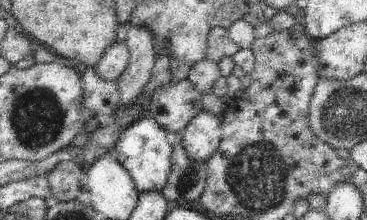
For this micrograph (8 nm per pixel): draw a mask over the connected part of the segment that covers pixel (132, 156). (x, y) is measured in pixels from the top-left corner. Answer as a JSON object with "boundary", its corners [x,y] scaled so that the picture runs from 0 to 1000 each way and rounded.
{"boundary":[[[403,523],[360,559],[319,636],[313,723],[354,786],[381,877],[441,873],[469,755],[471,659],[458,645],[455,600]]]}

